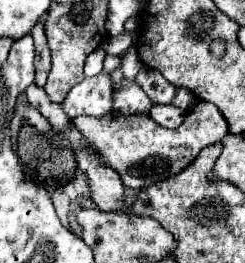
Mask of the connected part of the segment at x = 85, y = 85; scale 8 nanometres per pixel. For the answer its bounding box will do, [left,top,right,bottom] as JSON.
[64,74,114,118]

